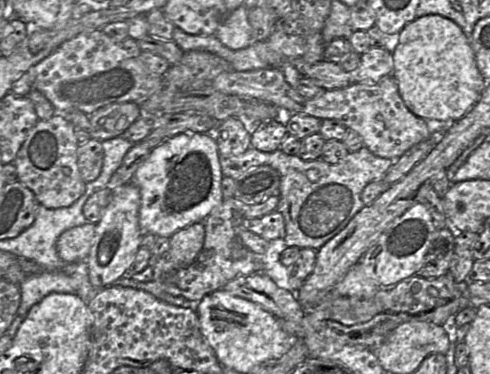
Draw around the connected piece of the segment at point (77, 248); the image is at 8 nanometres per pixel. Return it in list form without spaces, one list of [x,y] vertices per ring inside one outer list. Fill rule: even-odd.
[[[89,222],[64,231],[56,242],[58,256],[67,264],[85,261],[95,232],[96,224]]]

